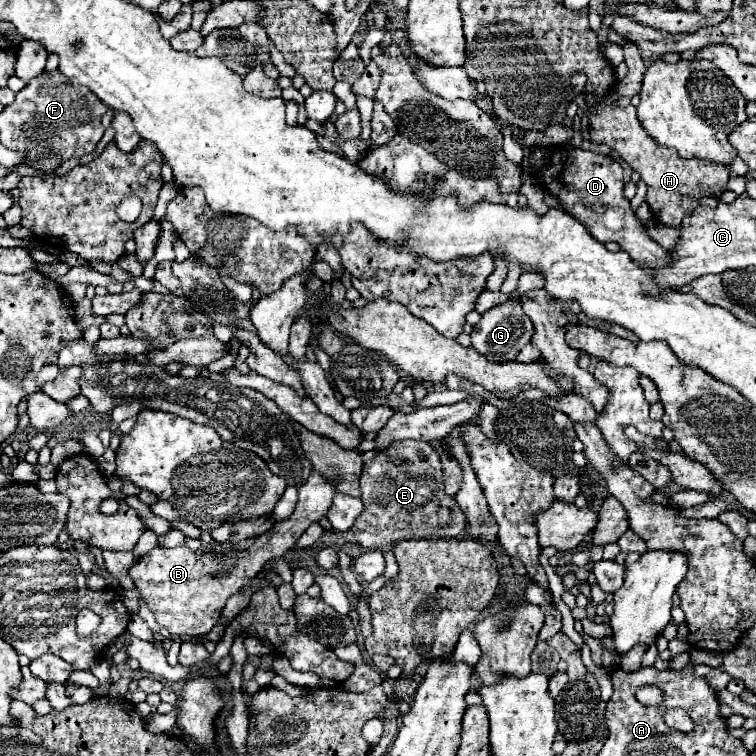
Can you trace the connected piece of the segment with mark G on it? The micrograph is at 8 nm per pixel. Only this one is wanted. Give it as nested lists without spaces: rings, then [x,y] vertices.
[[[508,300],[482,314],[482,320],[472,330],[472,348],[492,362],[510,362],[530,342],[532,334],[532,320],[524,314],[520,300]]]

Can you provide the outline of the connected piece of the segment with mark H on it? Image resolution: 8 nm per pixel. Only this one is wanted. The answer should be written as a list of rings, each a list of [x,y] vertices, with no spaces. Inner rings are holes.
[[[616,84],[602,98],[596,112],[589,116],[589,123],[590,140],[610,146],[612,150],[616,150],[622,156],[622,160],[626,160],[630,164],[632,170],[640,172],[642,180],[648,186],[646,202],[648,202],[652,214],[658,220],[664,220],[666,224],[670,224],[672,220],[680,220],[680,214],[686,214],[688,208],[694,210],[702,196],[720,194],[724,190],[724,184],[728,182],[728,172],[724,166],[720,166],[716,162],[700,160],[700,158],[682,158],[674,152],[674,148],[656,144],[648,136],[648,132],[642,128],[642,124],[636,116],[636,108],[618,106]],[[662,208],[664,208],[664,214],[662,214]]]

